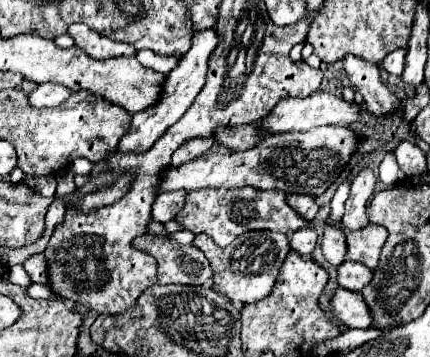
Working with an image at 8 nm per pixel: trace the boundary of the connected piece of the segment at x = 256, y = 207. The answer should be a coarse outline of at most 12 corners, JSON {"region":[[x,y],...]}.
{"region":[[281,190],[193,192],[177,222],[221,248],[309,228]]}

